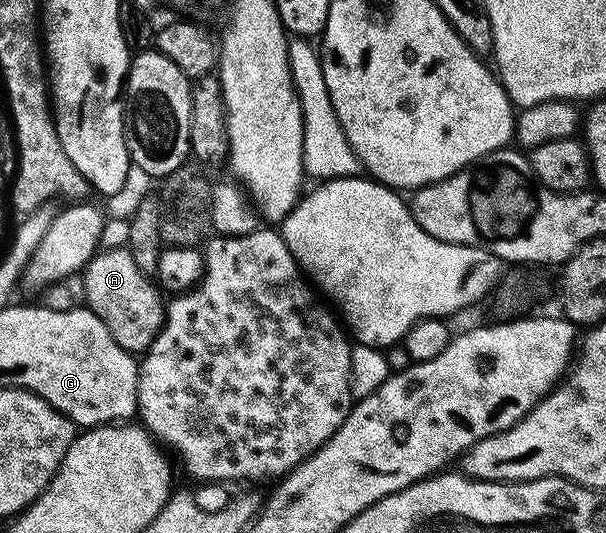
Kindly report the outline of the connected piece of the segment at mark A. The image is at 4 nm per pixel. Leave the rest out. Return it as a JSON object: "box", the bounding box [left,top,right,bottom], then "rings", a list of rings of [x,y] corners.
{"box":[84,247,167,352],"rings":[[[128,247],[98,251],[85,265],[84,276],[84,303],[101,319],[103,326],[111,330],[111,338],[128,352],[148,352],[165,324],[167,300],[162,289],[135,266],[135,258],[131,258]]]}

